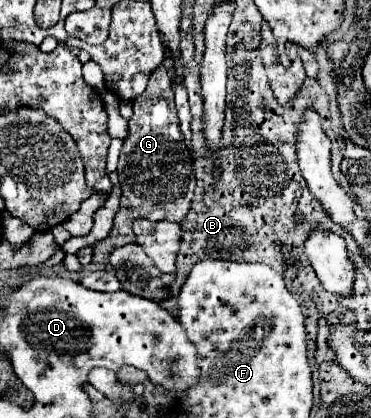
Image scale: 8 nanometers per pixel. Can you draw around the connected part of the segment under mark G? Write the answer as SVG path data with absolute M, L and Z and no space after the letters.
M158 66L148 80L146 90L132 100L134 114L128 120L128 136L124 140L124 148L120 152L118 162L118 180L122 188L120 208L114 216L112 232L94 244L94 262L108 264L110 248L134 242L132 220L148 218L148 220L170 220L182 222L186 216L194 188L194 168L192 156L186 148L184 134L178 126L178 116L174 108L174 92L170 88L170 76L164 66Z

